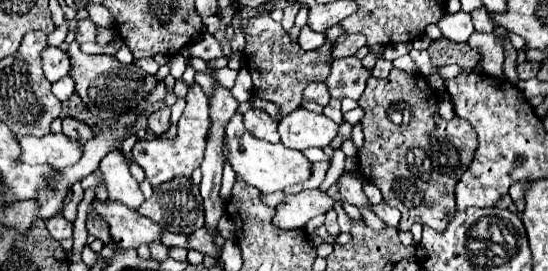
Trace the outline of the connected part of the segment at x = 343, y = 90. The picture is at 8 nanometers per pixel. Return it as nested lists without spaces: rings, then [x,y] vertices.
[[[351,55],[347,59],[335,59],[325,83],[329,85],[331,97],[335,99],[349,97],[357,101],[365,91],[365,83],[369,77],[371,77],[371,71],[363,67],[361,59]]]

